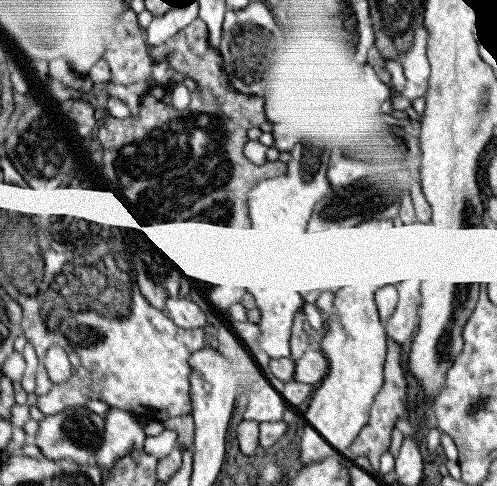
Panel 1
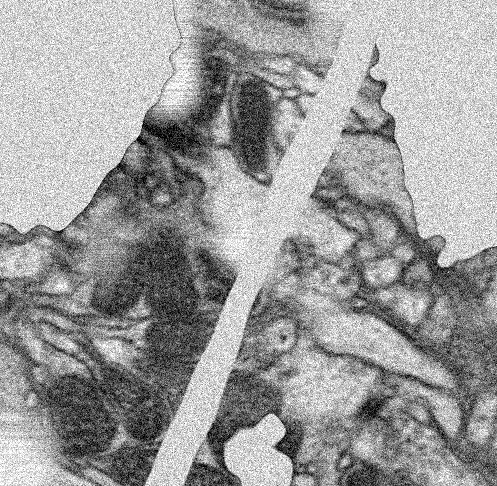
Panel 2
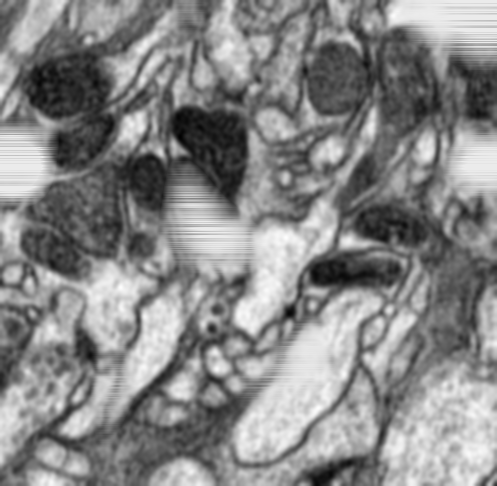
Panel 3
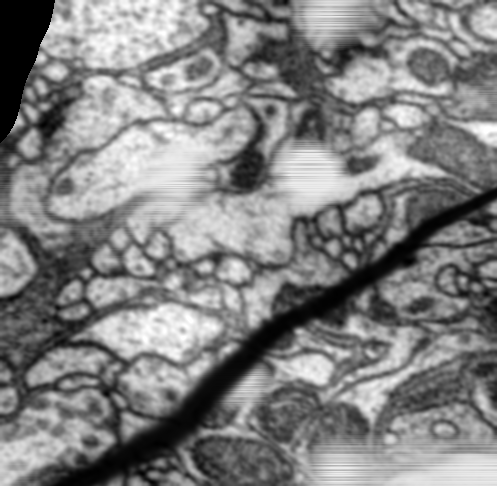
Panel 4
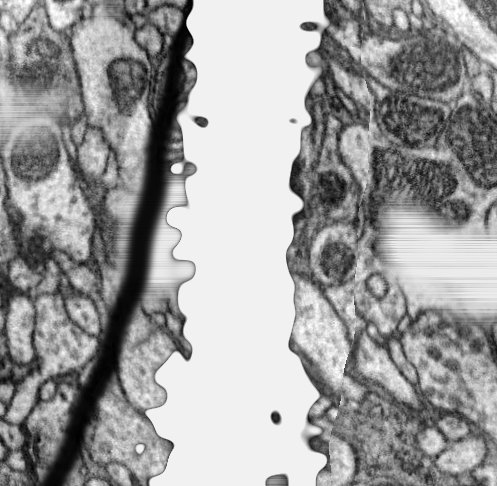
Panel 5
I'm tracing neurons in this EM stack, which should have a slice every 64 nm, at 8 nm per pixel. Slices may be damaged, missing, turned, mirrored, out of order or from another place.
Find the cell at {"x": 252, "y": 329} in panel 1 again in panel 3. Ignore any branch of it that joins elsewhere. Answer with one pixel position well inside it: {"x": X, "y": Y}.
{"x": 214, "y": 311}

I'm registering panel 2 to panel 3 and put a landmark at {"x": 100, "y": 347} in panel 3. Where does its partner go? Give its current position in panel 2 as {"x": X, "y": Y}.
{"x": 371, "y": 393}

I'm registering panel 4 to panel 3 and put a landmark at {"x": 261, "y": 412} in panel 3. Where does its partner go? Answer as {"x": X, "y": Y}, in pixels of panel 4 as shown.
{"x": 99, "y": 201}

